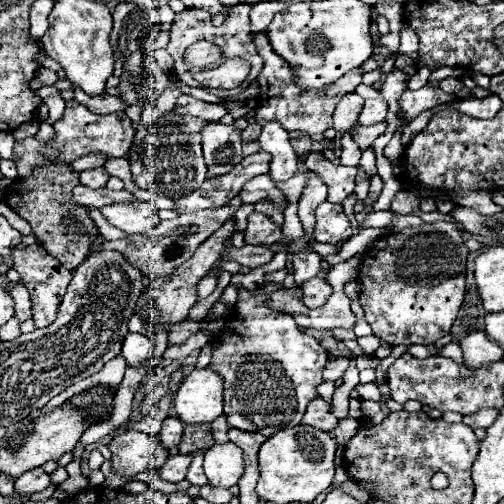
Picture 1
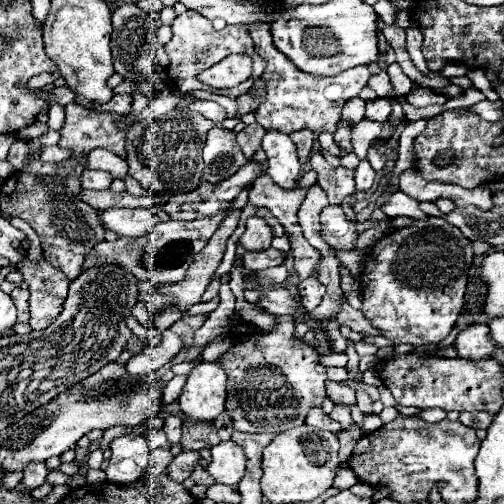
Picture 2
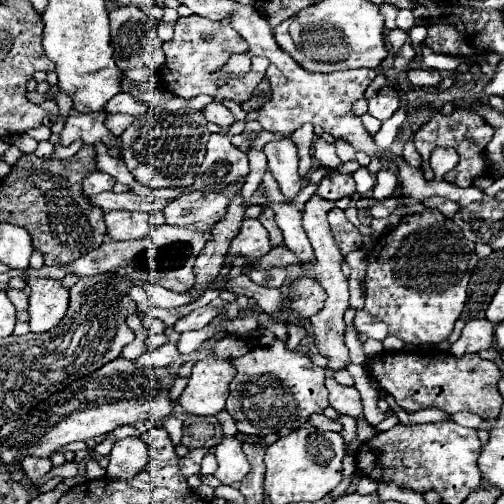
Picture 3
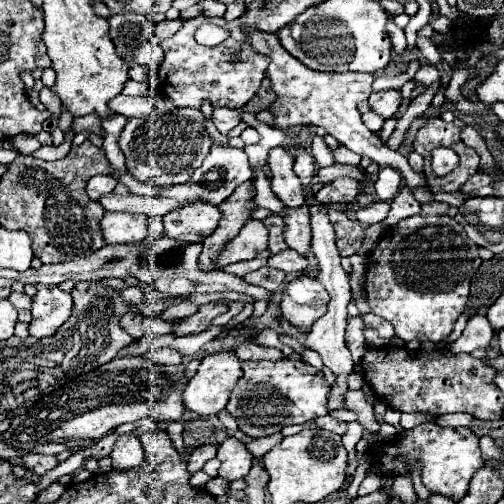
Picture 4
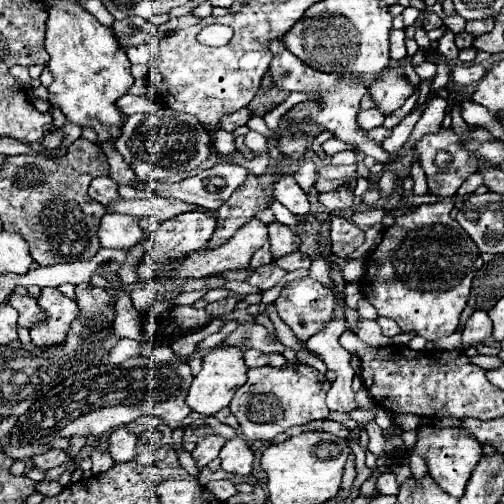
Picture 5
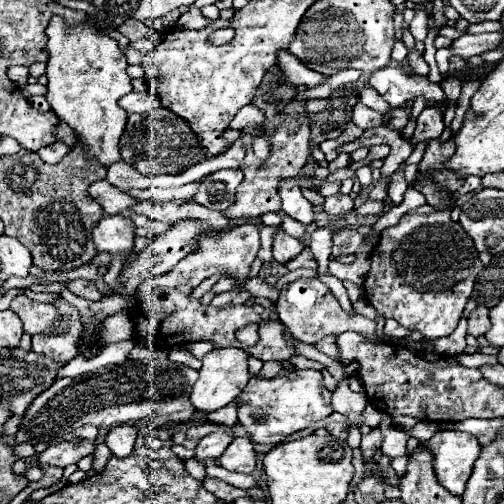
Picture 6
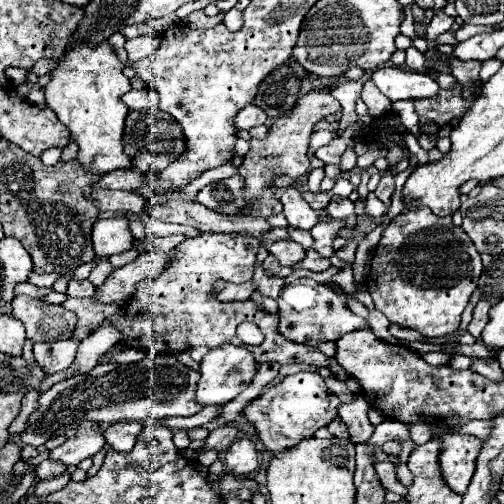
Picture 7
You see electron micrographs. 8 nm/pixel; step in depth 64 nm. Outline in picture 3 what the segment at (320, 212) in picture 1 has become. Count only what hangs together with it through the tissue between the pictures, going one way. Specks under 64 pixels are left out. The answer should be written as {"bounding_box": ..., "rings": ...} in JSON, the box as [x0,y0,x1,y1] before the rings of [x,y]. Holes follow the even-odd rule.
{"bounding_box":[328,208,362,256],"rings":[[[332,208],[328,212],[328,222],[330,222],[330,228],[332,228],[332,236],[334,236],[338,248],[344,256],[352,250],[362,248],[362,234],[354,224],[350,224],[344,210]]]}

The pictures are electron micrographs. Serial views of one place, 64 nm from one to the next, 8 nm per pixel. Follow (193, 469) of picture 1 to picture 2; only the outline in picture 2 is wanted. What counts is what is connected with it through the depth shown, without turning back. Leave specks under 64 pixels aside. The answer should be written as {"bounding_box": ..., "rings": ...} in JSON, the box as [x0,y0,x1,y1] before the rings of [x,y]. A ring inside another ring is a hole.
{"bounding_box":[190,460,214,486],"rings":[[[198,460],[198,464],[194,466],[194,472],[190,474],[190,480],[194,482],[194,484],[204,484],[204,486],[212,486],[214,482],[212,482],[212,476],[202,468],[202,460]]]}

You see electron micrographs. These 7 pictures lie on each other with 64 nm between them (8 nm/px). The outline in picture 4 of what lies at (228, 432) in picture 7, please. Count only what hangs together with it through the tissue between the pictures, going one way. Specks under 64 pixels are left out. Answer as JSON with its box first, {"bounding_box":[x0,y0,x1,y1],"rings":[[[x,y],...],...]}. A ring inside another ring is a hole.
{"bounding_box":[186,444,218,474],"rings":[[[206,444],[206,446],[198,446],[196,450],[192,450],[192,454],[190,454],[190,460],[186,462],[186,468],[188,468],[188,472],[190,472],[190,474],[194,474],[194,472],[202,470],[204,462],[216,456],[216,448],[218,448],[218,446],[214,446],[214,444]]]}

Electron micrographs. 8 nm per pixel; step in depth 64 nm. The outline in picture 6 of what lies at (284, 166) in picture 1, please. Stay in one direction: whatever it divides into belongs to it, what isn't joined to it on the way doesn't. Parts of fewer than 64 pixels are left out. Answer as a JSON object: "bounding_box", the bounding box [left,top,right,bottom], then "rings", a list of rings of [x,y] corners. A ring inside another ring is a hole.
{"bounding_box":[278,180,314,224],"rings":[[[280,180],[278,194],[282,200],[282,210],[288,212],[288,216],[292,216],[294,220],[300,220],[302,224],[314,222],[314,208],[300,192],[298,180]]]}

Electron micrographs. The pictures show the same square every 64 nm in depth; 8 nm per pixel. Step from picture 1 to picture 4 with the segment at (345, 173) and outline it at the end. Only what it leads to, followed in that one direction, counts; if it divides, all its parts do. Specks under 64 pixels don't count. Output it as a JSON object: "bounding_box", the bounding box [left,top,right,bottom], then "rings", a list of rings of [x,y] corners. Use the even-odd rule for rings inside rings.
{"bounding_box":[316,178,358,204],"rings":[[[336,178],[316,192],[316,200],[322,204],[332,202],[354,202],[358,196],[358,182],[354,178]]]}

